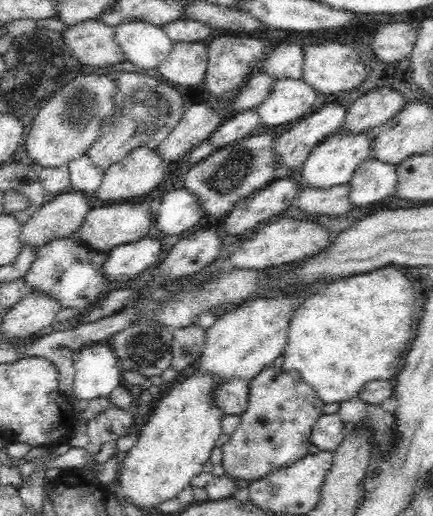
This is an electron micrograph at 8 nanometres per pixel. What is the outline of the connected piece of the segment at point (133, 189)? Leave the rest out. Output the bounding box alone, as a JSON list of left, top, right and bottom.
[96,148,166,203]

